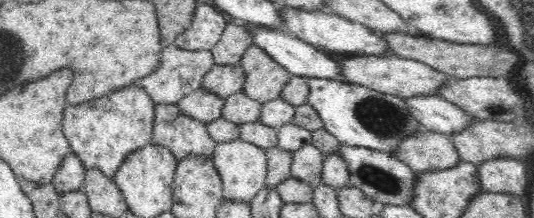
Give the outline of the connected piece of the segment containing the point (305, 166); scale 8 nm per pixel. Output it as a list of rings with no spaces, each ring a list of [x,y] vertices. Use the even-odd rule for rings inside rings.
[[[312,144],[293,152],[290,173],[313,188],[323,183],[322,169],[325,155]]]

